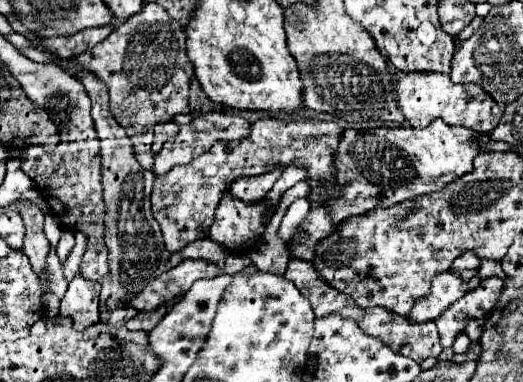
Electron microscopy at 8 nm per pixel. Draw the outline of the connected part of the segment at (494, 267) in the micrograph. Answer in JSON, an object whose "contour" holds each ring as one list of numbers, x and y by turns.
{"contour":[[483,259,483,261,481,261,479,275,481,275,481,279,485,279,485,277,489,277,489,275,507,279,507,277,505,277,505,271,501,269,501,261,493,261,493,259]]}

